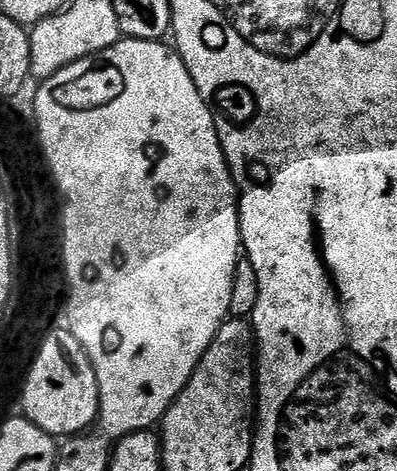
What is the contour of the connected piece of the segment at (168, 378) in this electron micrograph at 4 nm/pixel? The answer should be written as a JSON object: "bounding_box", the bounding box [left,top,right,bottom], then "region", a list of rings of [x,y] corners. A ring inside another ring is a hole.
{"bounding_box":[38,38,242,438],"region":[[[123,38],[108,50],[72,62],[62,76],[54,76],[54,80],[42,88],[42,96],[38,96],[38,116],[42,116],[42,140],[46,140],[46,152],[50,152],[50,161],[54,168],[58,168],[62,188],[66,188],[68,194],[66,256],[74,293],[66,300],[64,320],[92,362],[98,379],[97,423],[102,424],[103,430],[113,438],[145,432],[153,429],[174,405],[174,400],[192,378],[200,358],[204,358],[212,338],[216,338],[230,316],[232,282],[240,259],[242,231],[238,225],[238,189],[226,166],[226,155],[216,134],[214,112],[200,90],[196,90],[196,82],[192,82],[192,74],[188,74],[182,57],[169,43]]]}

